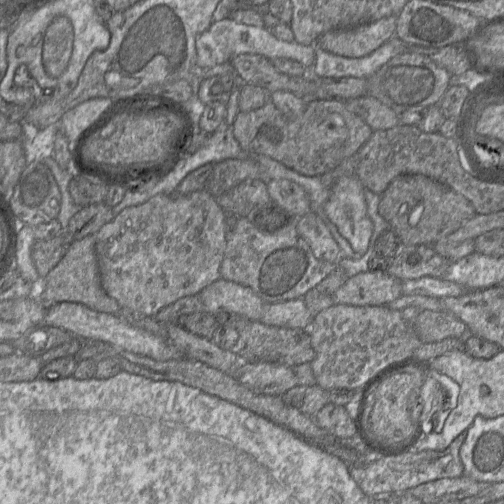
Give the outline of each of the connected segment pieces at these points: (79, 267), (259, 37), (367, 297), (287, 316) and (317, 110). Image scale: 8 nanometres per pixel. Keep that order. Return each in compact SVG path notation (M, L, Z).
M87 235L75 239L60 262L42 279L43 299L48 304L62 301L76 302L87 307L110 314L121 314L118 302L102 288L96 255L96 237Z
M231 16L213 21L210 27L197 37L196 52L196 67L198 70L207 70L215 65L229 62L239 54L246 53L262 55L268 59L290 58L311 69L316 55L314 44L305 45L296 41L284 41L277 38L266 27L239 23Z
M387 271L361 272L348 280L333 294L335 303L354 306L381 306L399 298L401 280Z
M297 298L266 304L261 321L267 325L304 329L313 319L314 314L306 306L304 299Z
M335 98L308 101L305 111L296 119L287 119L270 100L259 109L239 111L232 129L243 150L266 155L306 176L320 176L335 170L346 159L357 154L373 134L372 128L351 112L344 101Z

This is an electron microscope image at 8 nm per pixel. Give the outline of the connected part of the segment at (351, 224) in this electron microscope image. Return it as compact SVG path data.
M343 175L333 182L321 211L359 255L366 253L373 222L367 211L365 188L356 175Z

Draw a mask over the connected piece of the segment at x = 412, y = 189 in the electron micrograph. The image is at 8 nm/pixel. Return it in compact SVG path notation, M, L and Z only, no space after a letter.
M400 175L380 194L380 215L402 240L404 246L435 244L452 234L477 213L462 194L430 177Z

